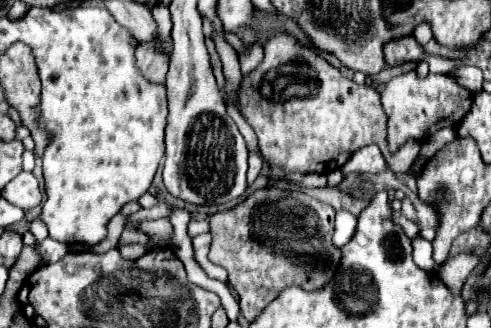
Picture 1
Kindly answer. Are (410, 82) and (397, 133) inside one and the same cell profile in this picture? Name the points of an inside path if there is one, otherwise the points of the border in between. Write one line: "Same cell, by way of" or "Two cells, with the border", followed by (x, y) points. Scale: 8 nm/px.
Same cell, by way of (400, 102), (398, 133)

